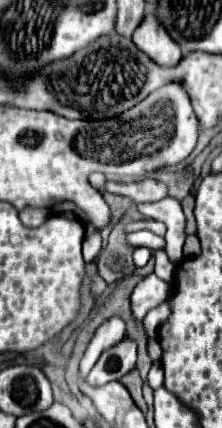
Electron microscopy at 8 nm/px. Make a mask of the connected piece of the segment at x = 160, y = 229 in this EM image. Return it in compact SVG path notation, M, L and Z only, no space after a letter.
M142 220L142 222L130 222L128 226L126 226L126 232L128 230L142 230L142 228L146 228L146 230L150 230L150 232L154 232L154 234L158 234L158 236L164 236L166 234L166 226L162 224L162 222L146 222L146 220Z

